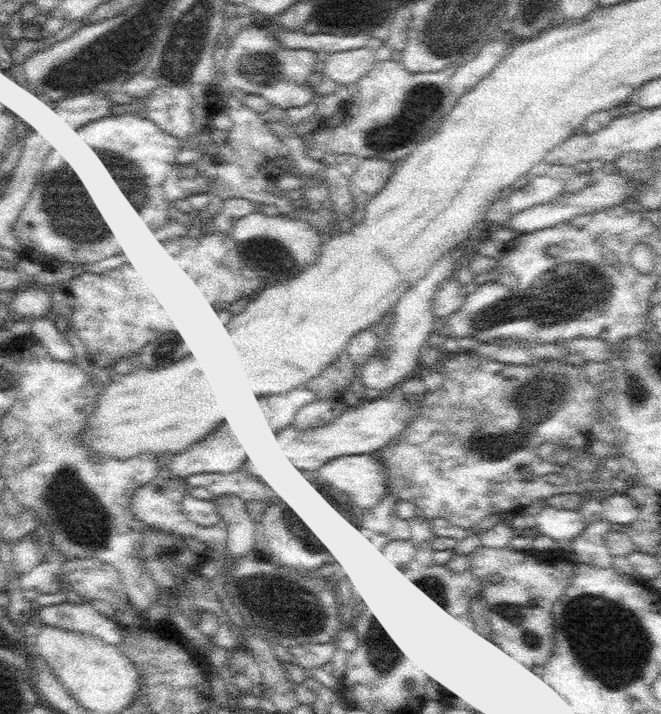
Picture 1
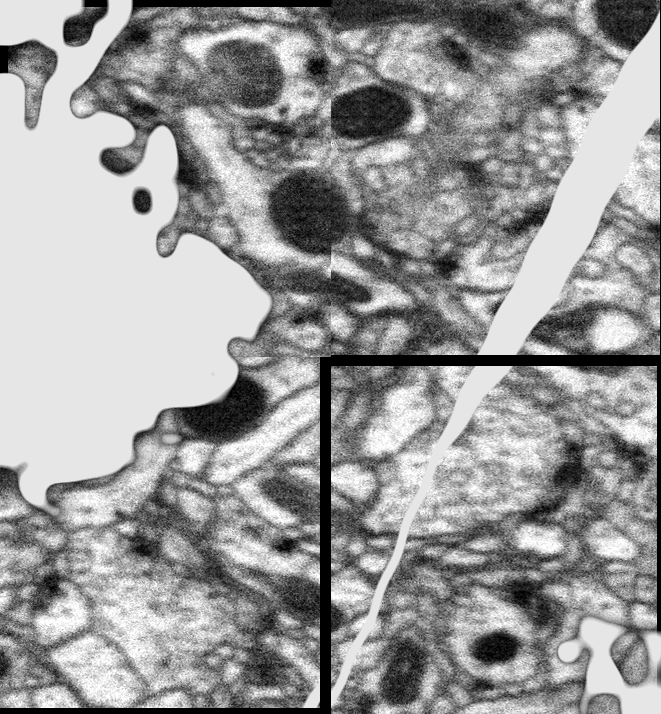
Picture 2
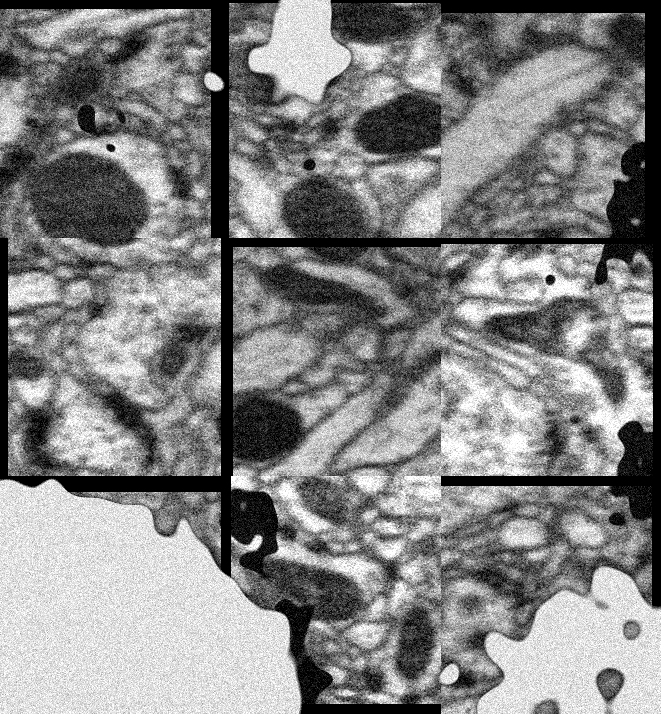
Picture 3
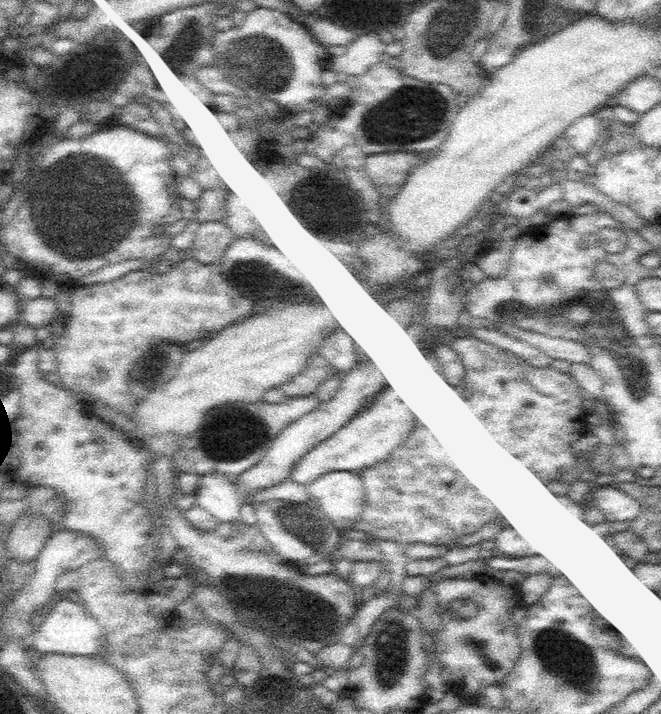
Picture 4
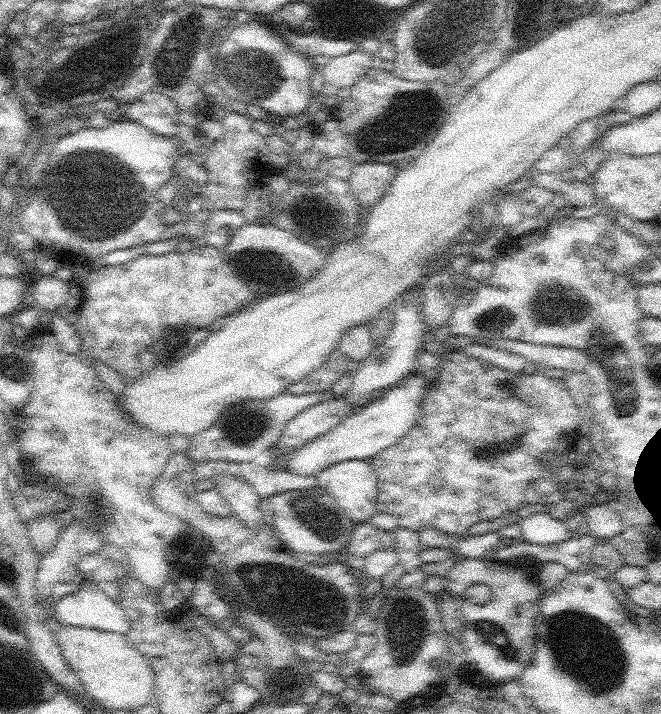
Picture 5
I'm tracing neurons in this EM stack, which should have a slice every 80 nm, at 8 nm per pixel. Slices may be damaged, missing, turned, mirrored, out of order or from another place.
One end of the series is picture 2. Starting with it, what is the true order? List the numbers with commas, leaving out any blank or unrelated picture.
2, 3, 4, 5, 1

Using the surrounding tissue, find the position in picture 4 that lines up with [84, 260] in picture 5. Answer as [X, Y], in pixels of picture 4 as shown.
[64, 278]

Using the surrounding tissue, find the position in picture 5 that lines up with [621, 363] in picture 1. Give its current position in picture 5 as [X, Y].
[610, 372]

